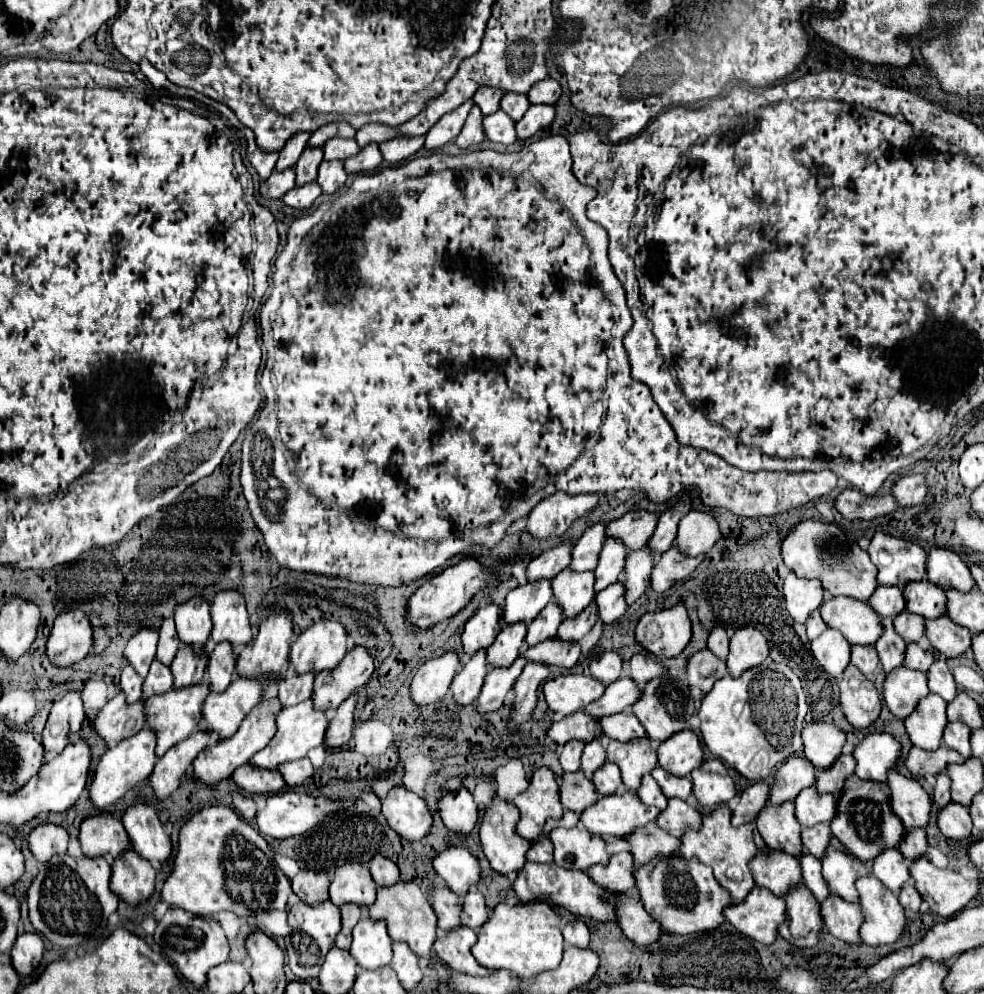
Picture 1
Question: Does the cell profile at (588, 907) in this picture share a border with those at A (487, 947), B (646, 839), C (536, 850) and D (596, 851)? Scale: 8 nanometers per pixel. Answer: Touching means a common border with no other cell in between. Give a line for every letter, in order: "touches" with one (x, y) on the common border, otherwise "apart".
A: touches (537, 899)
B: apart
C: touches (539, 862)
D: touches (568, 868)

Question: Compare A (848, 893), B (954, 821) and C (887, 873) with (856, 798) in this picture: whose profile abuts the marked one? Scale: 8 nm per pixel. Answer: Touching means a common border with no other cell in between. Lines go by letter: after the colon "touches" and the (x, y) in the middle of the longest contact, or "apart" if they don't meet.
A: touches (855, 856)
B: apart
C: touches (882, 850)

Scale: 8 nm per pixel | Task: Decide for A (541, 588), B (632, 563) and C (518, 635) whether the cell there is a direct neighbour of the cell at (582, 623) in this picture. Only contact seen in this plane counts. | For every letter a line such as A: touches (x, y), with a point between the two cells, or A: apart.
A: apart
B: apart
C: apart

